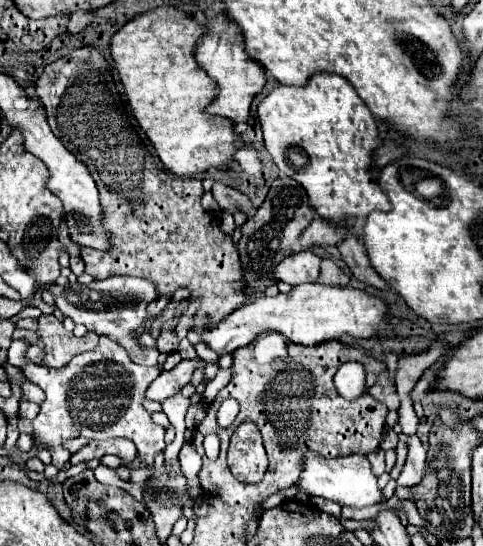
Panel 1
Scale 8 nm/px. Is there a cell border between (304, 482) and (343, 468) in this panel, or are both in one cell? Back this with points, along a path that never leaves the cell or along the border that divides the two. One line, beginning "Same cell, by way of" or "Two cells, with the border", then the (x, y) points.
Same cell, by way of (330, 475)

